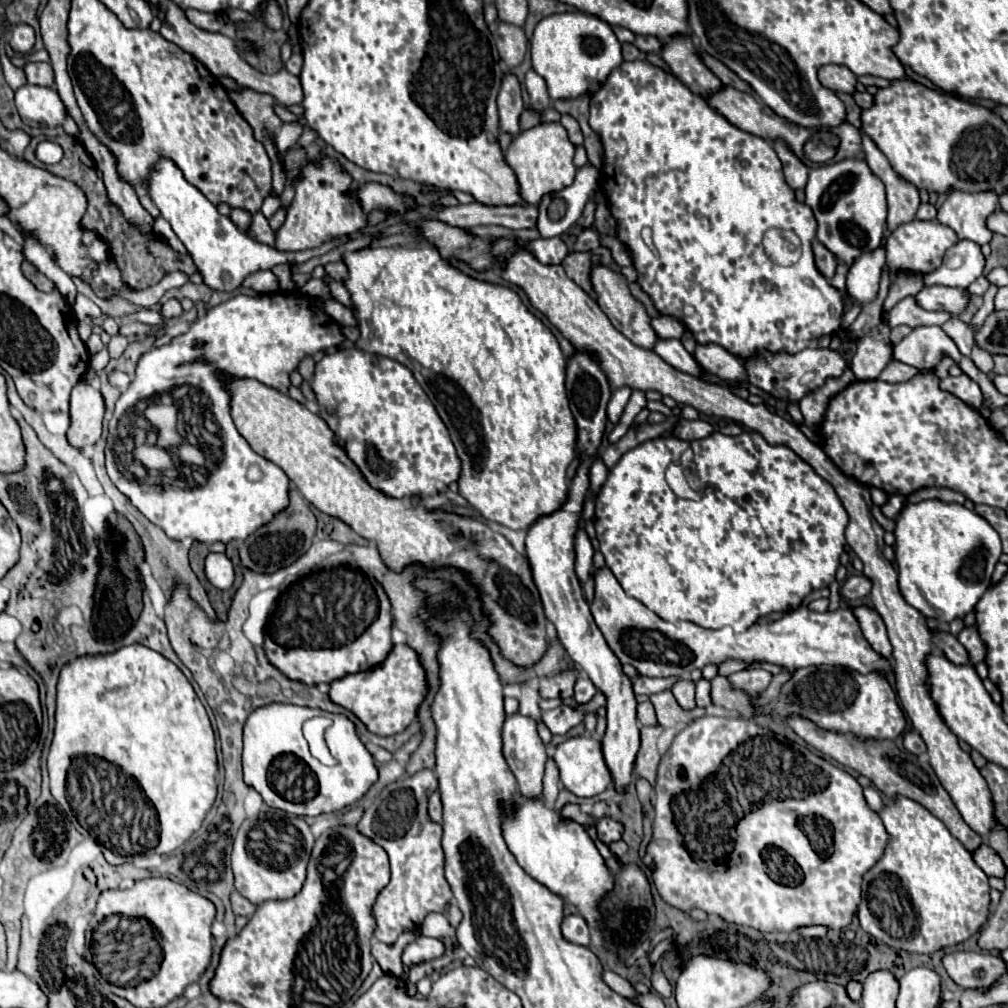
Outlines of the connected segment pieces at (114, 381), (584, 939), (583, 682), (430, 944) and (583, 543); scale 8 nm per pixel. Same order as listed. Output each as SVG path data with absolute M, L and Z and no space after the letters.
M119 371L109 373L108 380L111 385L117 386L119 390L125 390L131 382L131 379L126 373Z
M579 914L565 916L563 924L561 924L561 932L563 932L563 938L573 942L573 944L587 946L589 940L591 940L591 928L589 928L587 920Z
M581 674L579 678L577 678L577 684L575 684L575 700L579 702L579 704L587 704L593 696L595 696L595 692L597 692L597 688L595 688L595 684L585 676L585 674Z
M417 936L415 942L407 944L407 948L401 954L401 962L403 966L411 968L415 964L439 958L443 954L443 942L435 940L435 938L427 938L427 936Z
M581 528L575 538L575 572L581 582L589 578L591 568L593 568L593 544L585 528Z

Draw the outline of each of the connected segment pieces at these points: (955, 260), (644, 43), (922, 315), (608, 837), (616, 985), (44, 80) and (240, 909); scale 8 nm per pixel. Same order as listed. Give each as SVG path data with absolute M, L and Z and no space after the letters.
M959 240L953 248L949 248L949 252L945 252L941 268L925 274L923 280L925 286L941 284L953 288L967 288L983 274L983 268L985 256L981 252L981 246L973 244L973 240Z
M637 36L633 42L641 52L659 52L661 50L661 40L655 36Z
M913 296L903 298L897 302L889 312L883 312L883 322L889 324L889 328L895 328L899 324L907 324L911 328L917 326L931 326L931 324L945 324L949 320L949 312L927 312L921 306L915 304Z
M601 818L597 822L597 836L603 844L611 844L611 842L617 842L623 834L623 826L611 818Z
M604 971L602 978L612 990L625 998L631 999L637 995L633 985L628 980L620 977L614 972Z
M31 62L23 70L25 70L29 84L39 84L39 86L51 86L53 84L53 68L47 62Z
M237 890L231 894L231 906L233 906L233 912L237 916L245 916L245 918L251 918L253 912L257 910L257 906L251 904L247 898L243 898Z

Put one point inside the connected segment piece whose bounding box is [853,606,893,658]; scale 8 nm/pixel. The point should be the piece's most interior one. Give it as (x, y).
(873, 628)

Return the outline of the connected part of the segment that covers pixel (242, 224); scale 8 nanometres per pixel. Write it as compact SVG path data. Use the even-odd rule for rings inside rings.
M233 208L229 218L233 220L233 224L235 224L241 232L247 232L247 230L249 230L249 226L251 226L251 220L253 220L251 212L245 212L243 208Z

